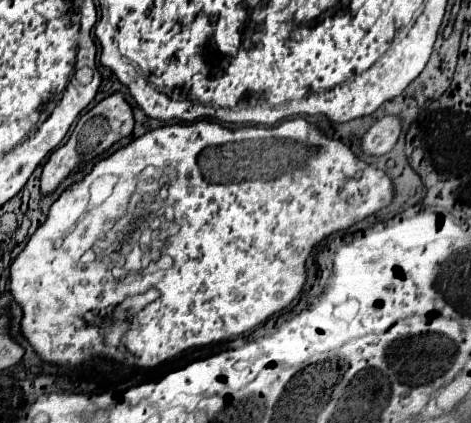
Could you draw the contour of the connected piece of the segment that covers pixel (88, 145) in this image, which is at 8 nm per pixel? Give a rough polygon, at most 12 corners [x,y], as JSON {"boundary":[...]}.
{"boundary":[[121,93],[77,121],[51,153],[41,195],[131,135],[133,111]]}

